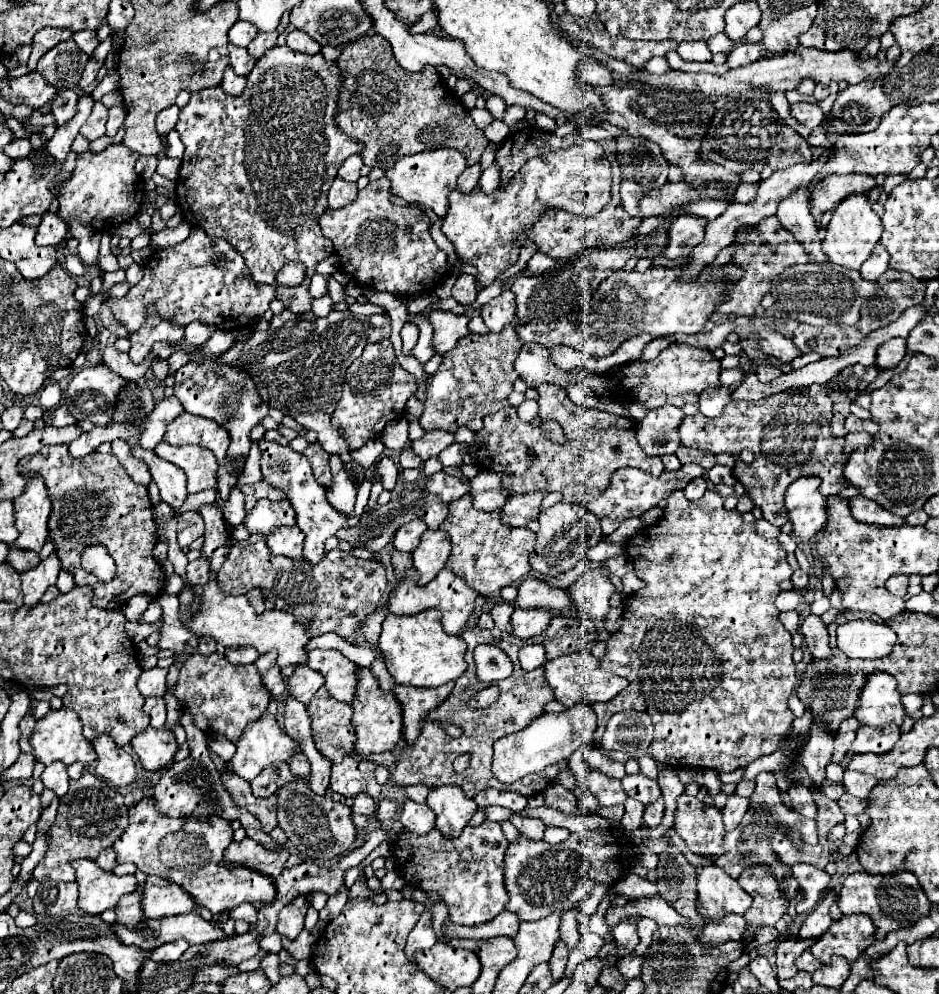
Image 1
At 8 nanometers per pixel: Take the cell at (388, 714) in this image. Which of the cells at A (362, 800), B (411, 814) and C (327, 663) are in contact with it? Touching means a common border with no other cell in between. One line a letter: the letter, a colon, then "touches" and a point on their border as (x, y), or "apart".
A: apart
B: apart
C: touches (356, 684)

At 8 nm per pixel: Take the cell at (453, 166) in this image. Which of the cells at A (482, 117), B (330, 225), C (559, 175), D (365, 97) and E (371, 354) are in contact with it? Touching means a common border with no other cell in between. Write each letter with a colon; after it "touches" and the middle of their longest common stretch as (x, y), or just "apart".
A: apart
B: touches (389, 183)
C: touches (448, 202)
D: touches (430, 149)
E: apart

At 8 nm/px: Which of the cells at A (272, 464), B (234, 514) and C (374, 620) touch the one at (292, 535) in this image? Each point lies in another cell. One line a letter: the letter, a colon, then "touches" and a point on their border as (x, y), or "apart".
A: touches (303, 540)
B: apart
C: apart

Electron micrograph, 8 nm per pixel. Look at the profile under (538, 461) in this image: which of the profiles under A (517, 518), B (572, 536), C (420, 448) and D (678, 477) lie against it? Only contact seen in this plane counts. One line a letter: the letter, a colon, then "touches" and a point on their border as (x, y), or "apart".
A: touches (529, 494)
B: touches (573, 502)
C: touches (444, 448)
D: touches (615, 471)

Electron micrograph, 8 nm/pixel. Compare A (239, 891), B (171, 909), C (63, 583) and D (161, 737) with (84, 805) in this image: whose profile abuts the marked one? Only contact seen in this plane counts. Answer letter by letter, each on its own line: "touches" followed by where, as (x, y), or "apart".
A: touches (124, 829)
B: apart
C: apart
D: apart

